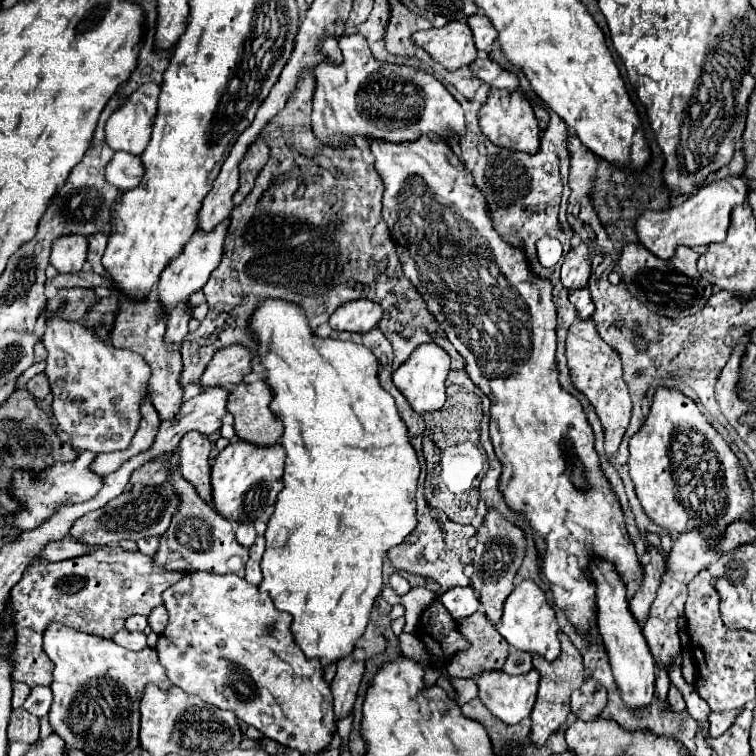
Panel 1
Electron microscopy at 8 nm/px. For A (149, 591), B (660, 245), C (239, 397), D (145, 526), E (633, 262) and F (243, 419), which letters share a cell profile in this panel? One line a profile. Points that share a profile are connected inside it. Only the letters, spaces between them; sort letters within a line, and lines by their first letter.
A
B
C F
D
E

